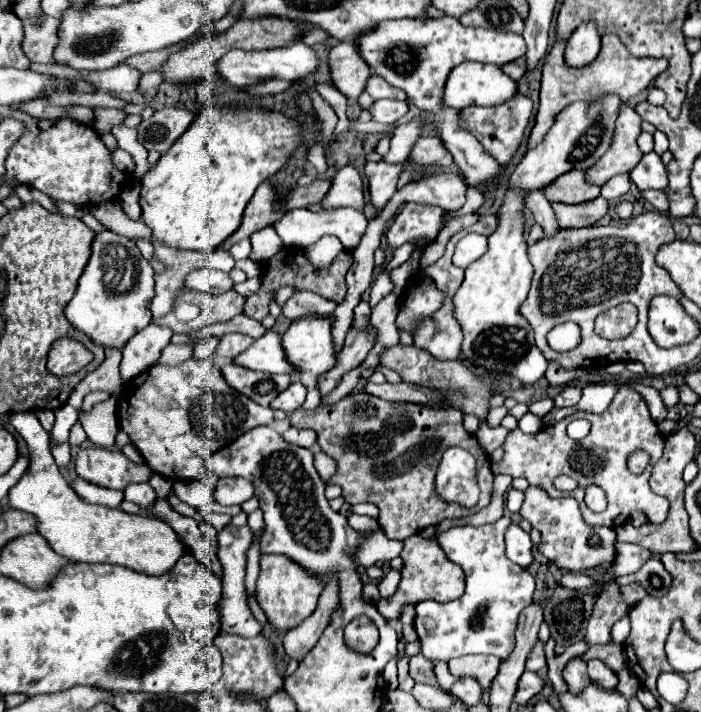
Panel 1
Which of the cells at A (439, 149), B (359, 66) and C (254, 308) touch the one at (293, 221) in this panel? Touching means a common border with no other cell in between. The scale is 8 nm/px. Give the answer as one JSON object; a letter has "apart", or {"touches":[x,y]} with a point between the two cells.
{"A":"apart","B":"apart","C":{"touches":[294,246]}}

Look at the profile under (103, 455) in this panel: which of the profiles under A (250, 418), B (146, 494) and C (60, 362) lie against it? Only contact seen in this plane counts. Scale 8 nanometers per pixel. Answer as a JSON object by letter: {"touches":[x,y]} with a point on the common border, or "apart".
{"A":{"touches":[149,467]},"B":{"touches":[134,483]},"C":"apart"}

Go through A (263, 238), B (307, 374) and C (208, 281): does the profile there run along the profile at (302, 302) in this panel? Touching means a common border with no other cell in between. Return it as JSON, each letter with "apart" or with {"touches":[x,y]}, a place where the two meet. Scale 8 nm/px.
{"A":"apart","B":{"touches":[309,316]},"C":"apart"}

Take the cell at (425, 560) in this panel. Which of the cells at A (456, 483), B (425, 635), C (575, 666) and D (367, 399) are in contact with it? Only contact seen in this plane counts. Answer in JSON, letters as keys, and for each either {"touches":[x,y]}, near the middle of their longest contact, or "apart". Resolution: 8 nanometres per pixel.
{"A":"apart","B":{"touches":[453,563]},"C":"apart","D":{"touches":[411,536]}}

